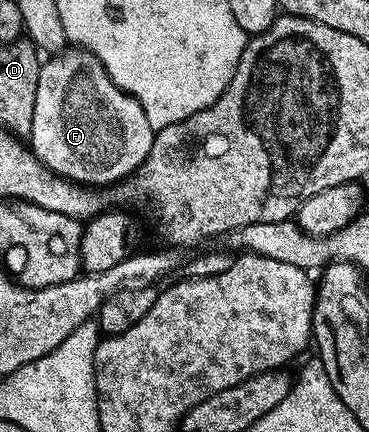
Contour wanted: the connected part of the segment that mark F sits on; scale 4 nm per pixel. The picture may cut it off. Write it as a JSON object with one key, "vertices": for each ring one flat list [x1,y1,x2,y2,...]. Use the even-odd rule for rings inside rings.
{"vertices":[[74,45,58,54,51,54,41,64,28,146,49,171,91,189,109,188,131,178,142,166,152,149,154,132,154,127,148,125,148,117,144,117,140,101,114,84,93,51,83,51]]}

